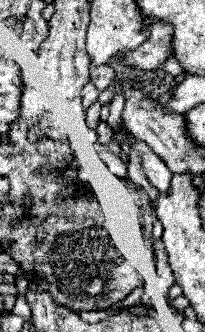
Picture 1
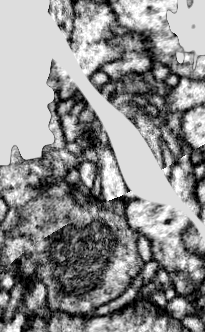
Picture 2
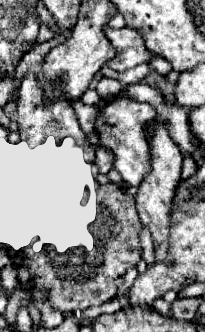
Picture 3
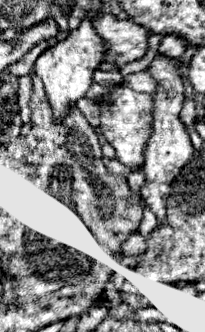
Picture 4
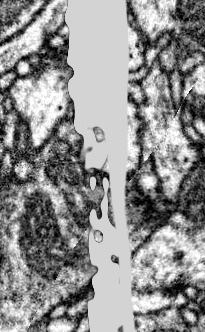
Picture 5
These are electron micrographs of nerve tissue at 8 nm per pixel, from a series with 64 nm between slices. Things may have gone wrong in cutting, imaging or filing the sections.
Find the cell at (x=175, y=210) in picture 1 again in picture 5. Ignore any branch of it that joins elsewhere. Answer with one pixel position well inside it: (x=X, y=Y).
(x=174, y=152)

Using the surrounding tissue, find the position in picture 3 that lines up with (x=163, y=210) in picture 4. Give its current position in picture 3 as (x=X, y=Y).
(x=157, y=219)

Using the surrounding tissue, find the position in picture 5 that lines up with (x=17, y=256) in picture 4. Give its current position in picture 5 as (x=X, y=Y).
(x=14, y=246)

